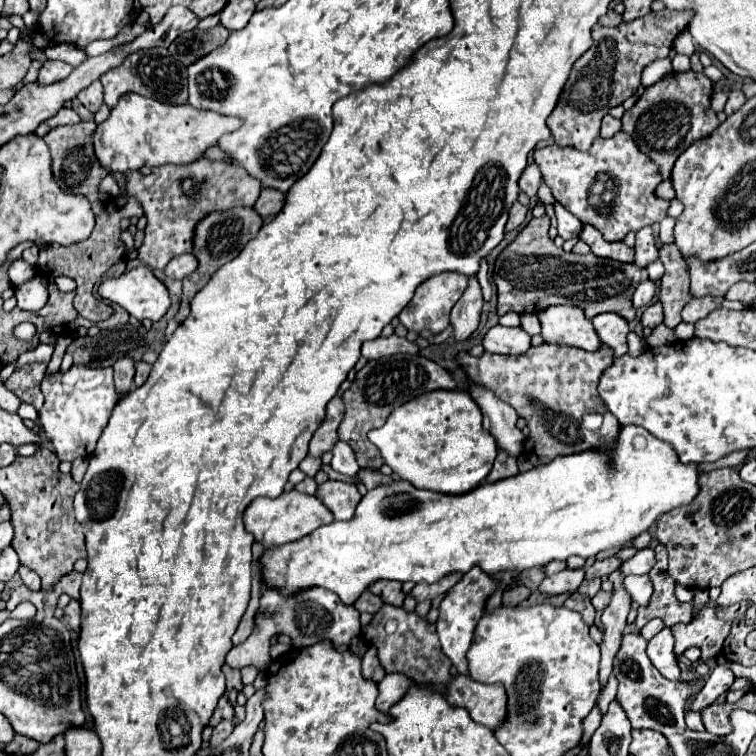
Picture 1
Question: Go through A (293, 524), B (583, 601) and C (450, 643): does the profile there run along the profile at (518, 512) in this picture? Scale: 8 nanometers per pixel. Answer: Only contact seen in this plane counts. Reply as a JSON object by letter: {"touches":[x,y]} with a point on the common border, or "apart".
{"A":{"touches":[302,538]},"B":"apart","C":{"touches":[479,568]}}

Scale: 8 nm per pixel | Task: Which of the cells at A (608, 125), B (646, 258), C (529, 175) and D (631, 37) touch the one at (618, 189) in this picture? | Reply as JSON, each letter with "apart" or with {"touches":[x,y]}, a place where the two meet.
{"A":{"touches":[610,136]},"B":{"touches":[643,227]},"C":{"touches":[539,168]},"D":{"touches":[577,148]}}

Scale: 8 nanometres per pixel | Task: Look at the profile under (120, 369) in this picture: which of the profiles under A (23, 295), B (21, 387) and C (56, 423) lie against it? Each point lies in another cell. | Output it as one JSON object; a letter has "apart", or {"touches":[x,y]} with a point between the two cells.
{"A":"apart","B":"apart","C":{"touches":[113,383]}}

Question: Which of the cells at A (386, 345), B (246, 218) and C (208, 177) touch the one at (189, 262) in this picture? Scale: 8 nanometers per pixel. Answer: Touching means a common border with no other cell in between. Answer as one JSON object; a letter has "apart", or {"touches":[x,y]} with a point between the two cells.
{"A":"apart","B":{"touches":[196,266]},"C":{"touches":[176,256]}}

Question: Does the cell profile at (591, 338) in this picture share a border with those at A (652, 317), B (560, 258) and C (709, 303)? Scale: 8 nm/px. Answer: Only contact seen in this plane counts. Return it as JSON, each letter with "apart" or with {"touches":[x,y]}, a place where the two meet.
{"A":"apart","B":{"touches":[568,304]},"C":"apart"}

